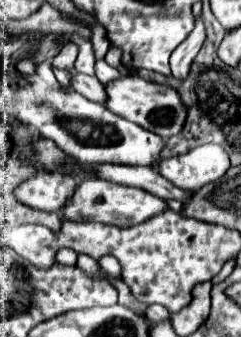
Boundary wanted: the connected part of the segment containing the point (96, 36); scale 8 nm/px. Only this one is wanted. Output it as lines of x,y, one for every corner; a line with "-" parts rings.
98,24
98,28
90,28
90,30
92,30
92,46
94,46
96,59
104,59
110,48
110,40
106,40
106,30
102,24

